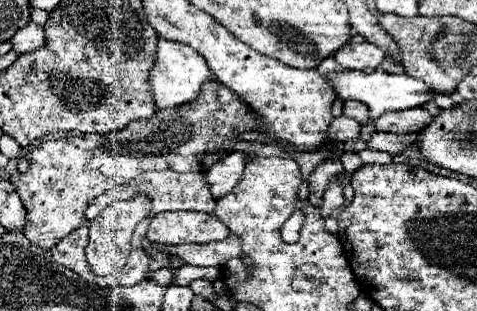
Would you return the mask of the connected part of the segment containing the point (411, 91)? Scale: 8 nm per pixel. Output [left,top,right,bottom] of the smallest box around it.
[324,69,430,121]

